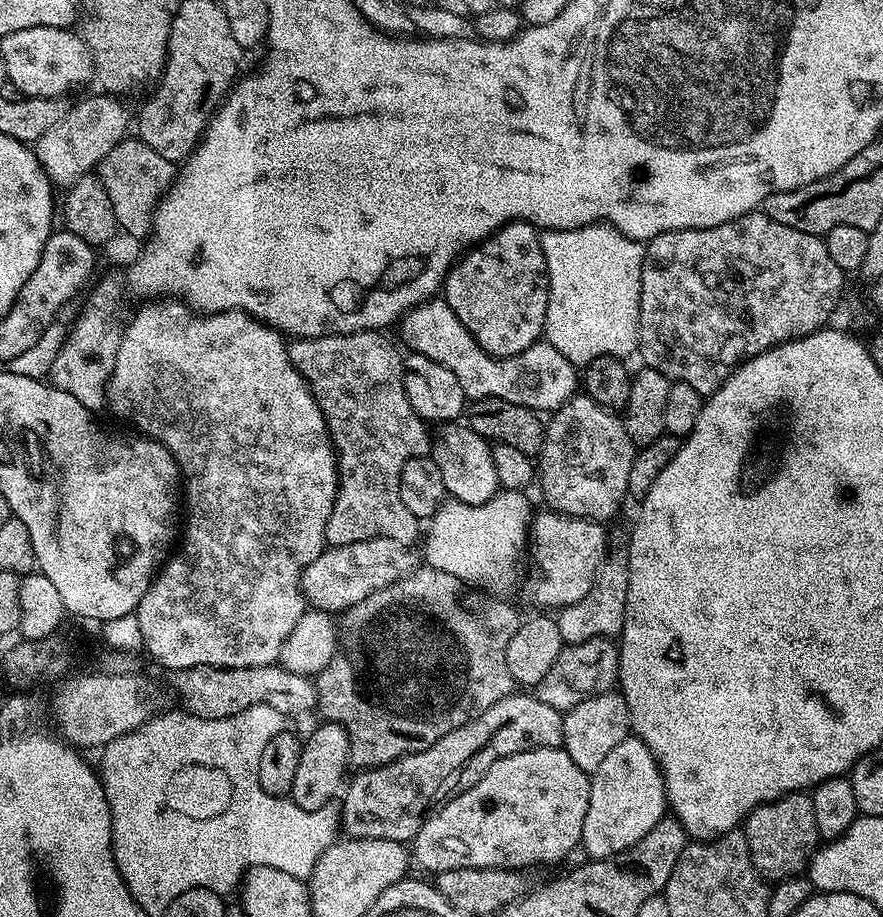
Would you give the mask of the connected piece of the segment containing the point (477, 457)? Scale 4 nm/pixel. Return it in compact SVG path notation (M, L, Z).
M460 422L439 425L431 437L431 458L442 473L445 493L463 504L485 504L500 488L494 470L492 444Z

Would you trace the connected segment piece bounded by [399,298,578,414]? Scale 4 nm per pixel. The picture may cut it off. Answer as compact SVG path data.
M442 298L425 300L417 308L404 313L399 328L415 355L442 362L446 370L453 372L454 378L458 378L458 386L462 386L469 401L487 396L502 398L506 402L531 408L537 414L551 414L571 396L577 395L577 365L554 345L537 342L522 350L522 354L491 356L470 334L470 330L458 322L458 314L454 314L454 310L450 310Z

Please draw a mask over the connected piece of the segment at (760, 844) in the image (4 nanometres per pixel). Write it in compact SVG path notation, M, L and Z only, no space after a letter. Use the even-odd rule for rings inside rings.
M807 791L787 792L769 804L758 805L743 821L742 831L750 846L756 873L768 882L801 875L822 840L818 822L814 819L814 802Z

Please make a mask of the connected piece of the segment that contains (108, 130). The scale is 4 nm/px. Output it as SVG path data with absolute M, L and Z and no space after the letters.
M99 94L100 96L88 96L85 100L80 100L76 105L69 107L65 111L61 120L56 122L53 127L42 138L34 144L34 151L38 162L44 168L44 172L51 178L53 185L62 186L61 189L71 188L72 183L78 178L89 175L97 166L118 146L120 141L129 135L128 132L128 112L124 109L125 101L111 94Z

